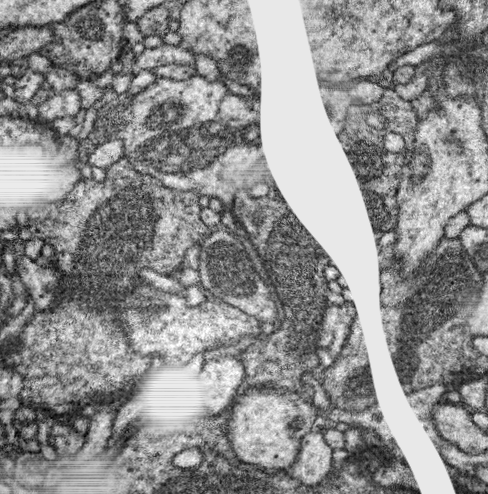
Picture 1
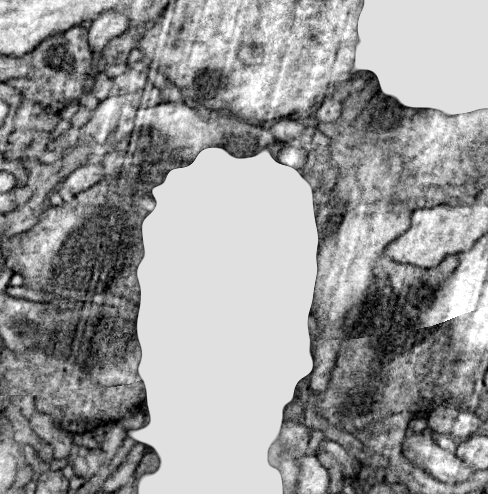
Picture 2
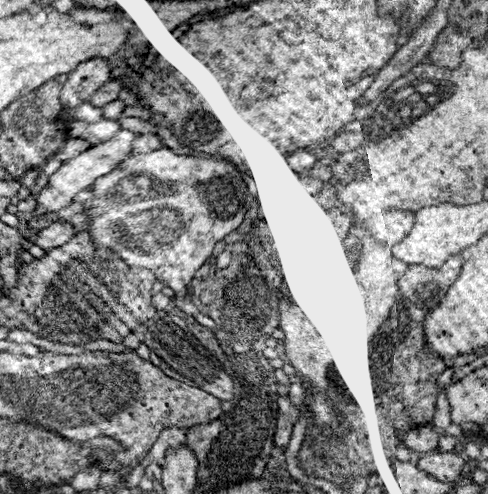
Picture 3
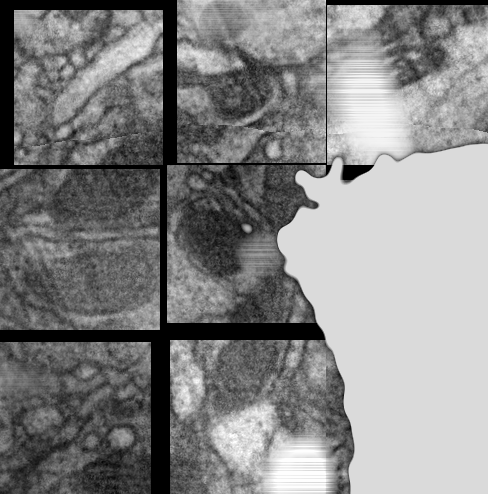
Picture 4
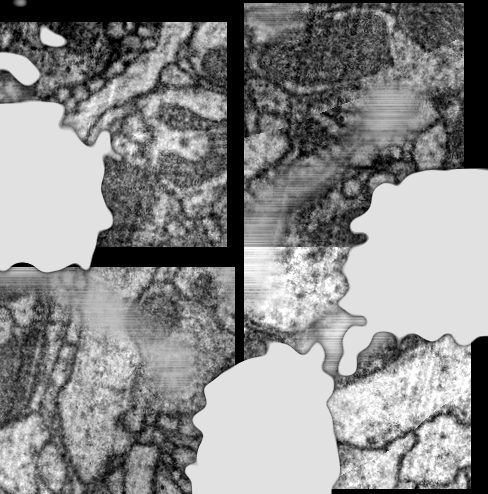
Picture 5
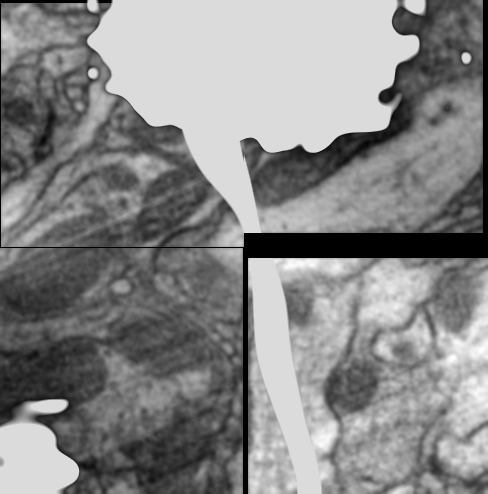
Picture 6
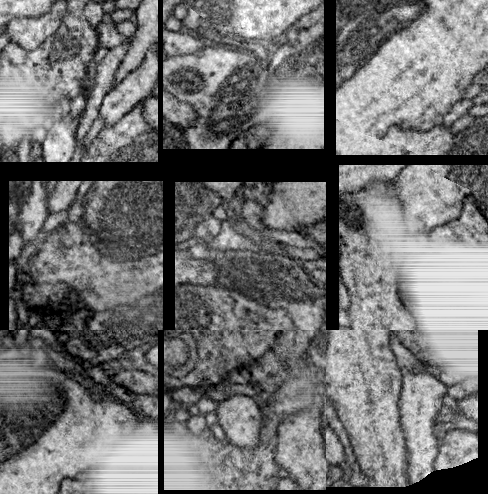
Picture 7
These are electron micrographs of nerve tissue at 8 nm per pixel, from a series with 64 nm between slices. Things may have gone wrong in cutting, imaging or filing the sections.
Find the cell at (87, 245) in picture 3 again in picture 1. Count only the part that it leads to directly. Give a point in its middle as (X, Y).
(102, 231)

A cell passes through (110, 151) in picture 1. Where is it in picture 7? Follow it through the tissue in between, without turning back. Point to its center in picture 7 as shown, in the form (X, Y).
(117, 104)

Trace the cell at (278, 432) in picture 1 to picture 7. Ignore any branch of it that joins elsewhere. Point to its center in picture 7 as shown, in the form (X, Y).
(300, 444)

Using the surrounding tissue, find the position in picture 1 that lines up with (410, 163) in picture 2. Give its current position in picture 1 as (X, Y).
(487, 128)

